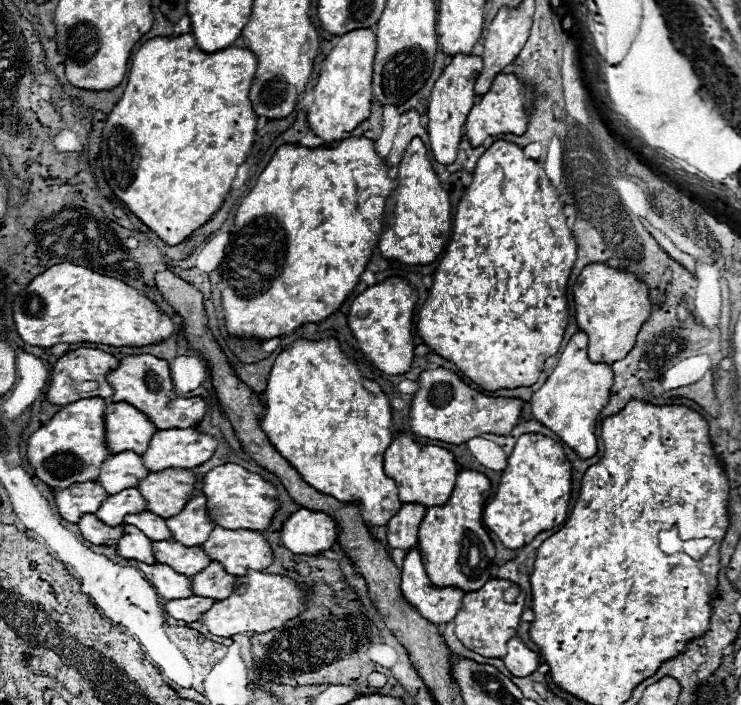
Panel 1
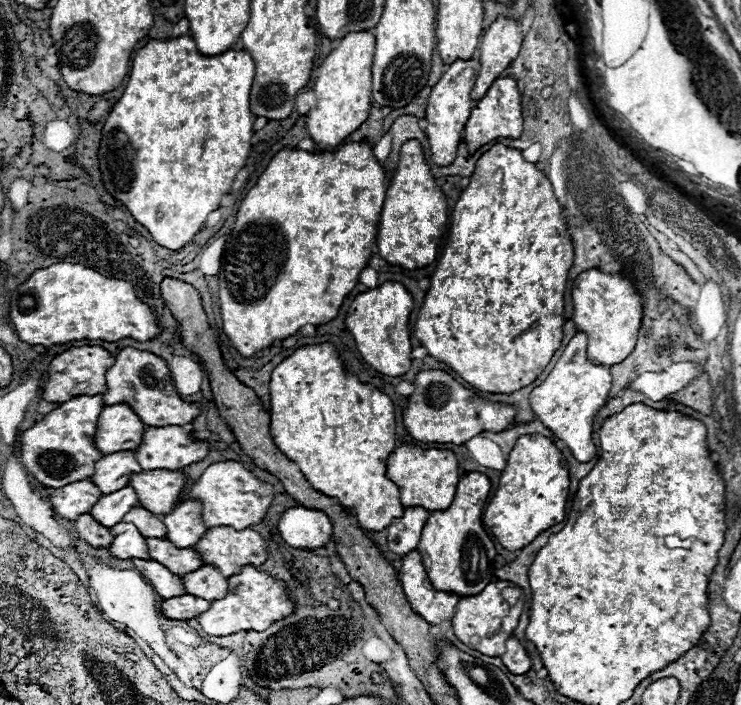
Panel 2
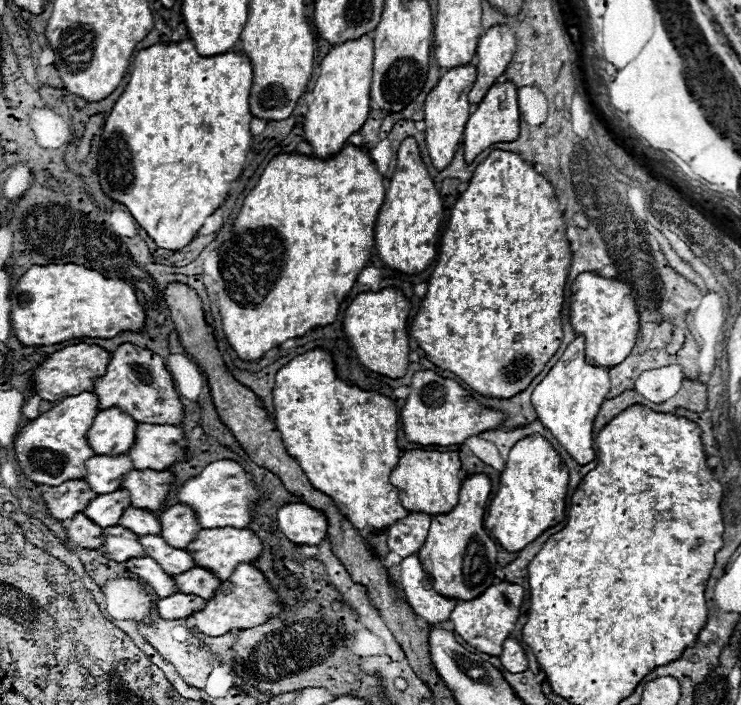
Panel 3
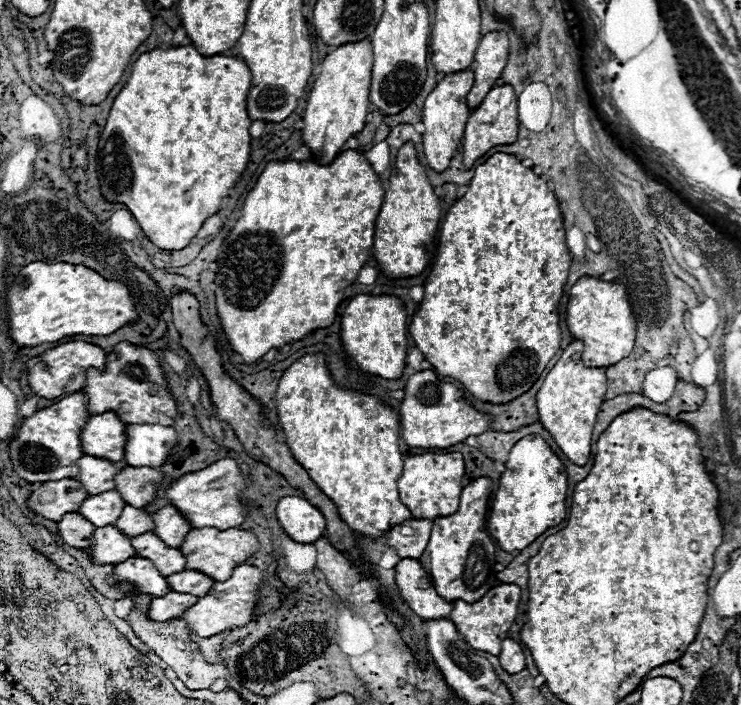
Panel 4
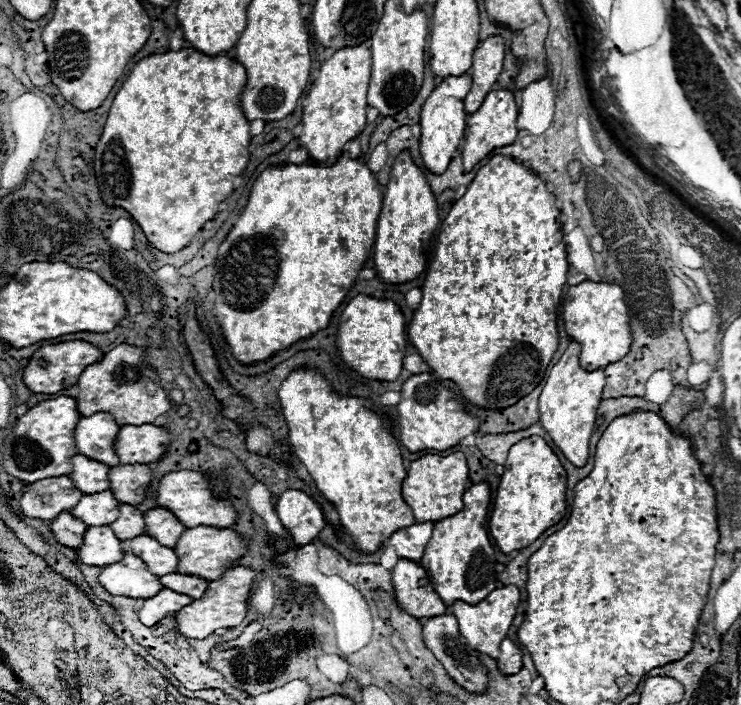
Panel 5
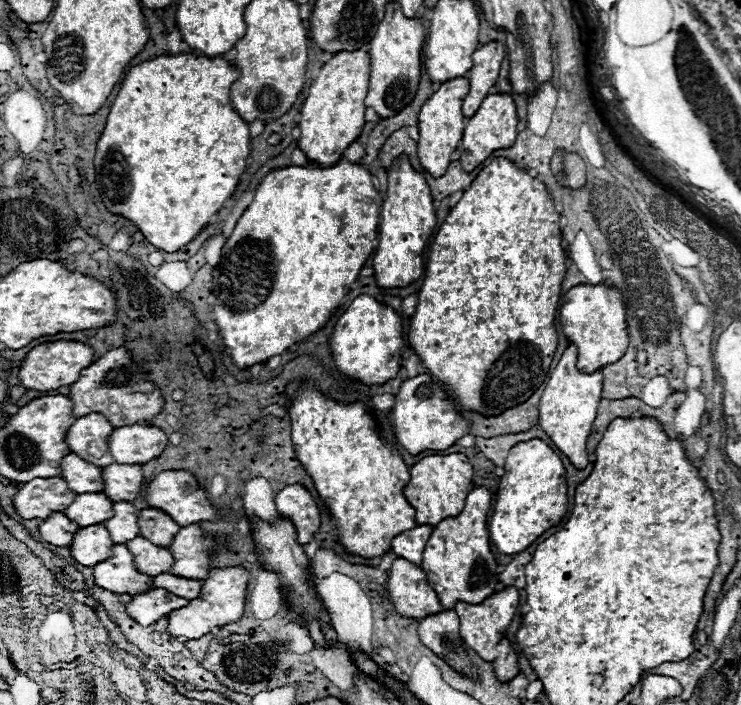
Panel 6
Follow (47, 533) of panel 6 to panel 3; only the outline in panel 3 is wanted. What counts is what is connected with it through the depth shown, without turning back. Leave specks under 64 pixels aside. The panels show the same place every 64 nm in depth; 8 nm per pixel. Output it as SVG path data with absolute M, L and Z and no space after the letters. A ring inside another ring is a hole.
M80 512L70 520L66 520L66 532L68 538L80 548L96 550L102 544L102 536L100 536L102 528L96 528L96 524L92 524L92 520L88 520L88 516Z

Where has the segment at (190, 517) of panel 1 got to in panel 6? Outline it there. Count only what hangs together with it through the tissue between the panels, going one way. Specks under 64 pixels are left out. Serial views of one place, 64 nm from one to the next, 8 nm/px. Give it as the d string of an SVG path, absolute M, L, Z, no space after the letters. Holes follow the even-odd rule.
M144 508L136 512L138 526L140 526L140 536L148 538L156 546L170 546L174 534L180 530L178 524L172 524L164 512L156 512L156 508Z

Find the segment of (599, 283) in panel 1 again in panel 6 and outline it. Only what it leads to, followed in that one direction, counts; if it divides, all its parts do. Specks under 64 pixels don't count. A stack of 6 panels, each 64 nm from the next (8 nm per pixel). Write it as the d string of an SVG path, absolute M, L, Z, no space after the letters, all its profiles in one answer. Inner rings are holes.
M578 284L570 288L564 296L564 302L560 306L558 314L560 326L564 336L576 344L578 348L578 370L580 372L596 372L598 368L606 364L614 364L624 356L630 338L626 332L626 310L622 296L616 288L606 284Z

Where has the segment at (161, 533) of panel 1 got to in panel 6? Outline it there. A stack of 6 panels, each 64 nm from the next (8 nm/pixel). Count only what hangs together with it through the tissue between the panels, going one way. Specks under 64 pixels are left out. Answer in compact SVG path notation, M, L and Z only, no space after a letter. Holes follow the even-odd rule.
M120 500L120 502L114 502L112 506L114 510L114 516L104 520L104 528L110 532L110 538L114 544L124 544L136 536L140 536L140 528L138 528L138 520L136 520L136 508L126 502L126 500Z

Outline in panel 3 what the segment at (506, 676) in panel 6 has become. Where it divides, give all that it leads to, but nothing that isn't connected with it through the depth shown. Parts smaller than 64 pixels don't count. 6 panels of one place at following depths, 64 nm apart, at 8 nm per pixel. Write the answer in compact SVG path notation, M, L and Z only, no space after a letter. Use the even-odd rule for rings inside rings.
M512 638L504 640L504 644L502 644L502 654L500 654L498 658L500 658L502 666L504 666L508 672L512 672L512 674L528 670L528 660L526 660L526 654L524 654L524 648L522 648L516 640L512 640Z

